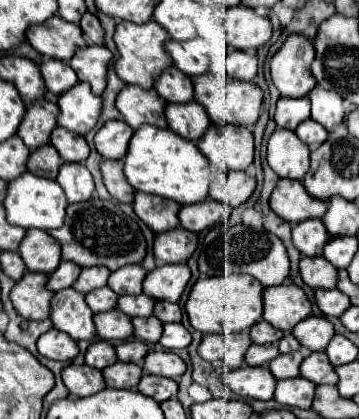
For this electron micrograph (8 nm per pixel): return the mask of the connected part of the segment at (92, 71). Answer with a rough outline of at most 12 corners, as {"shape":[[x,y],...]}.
{"shape":[[104,45],[76,51],[72,69],[102,95],[112,51]]}

